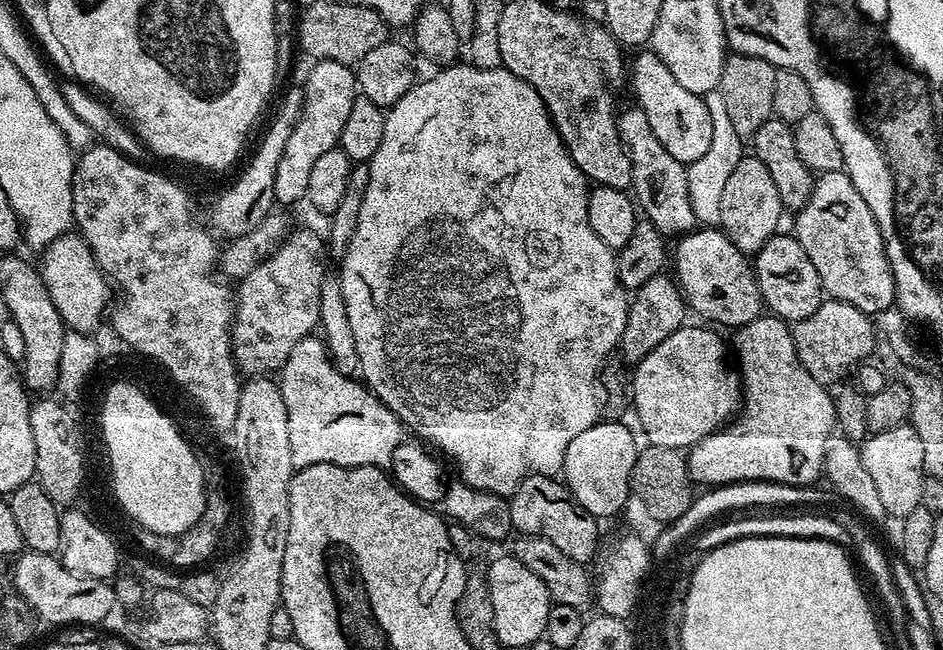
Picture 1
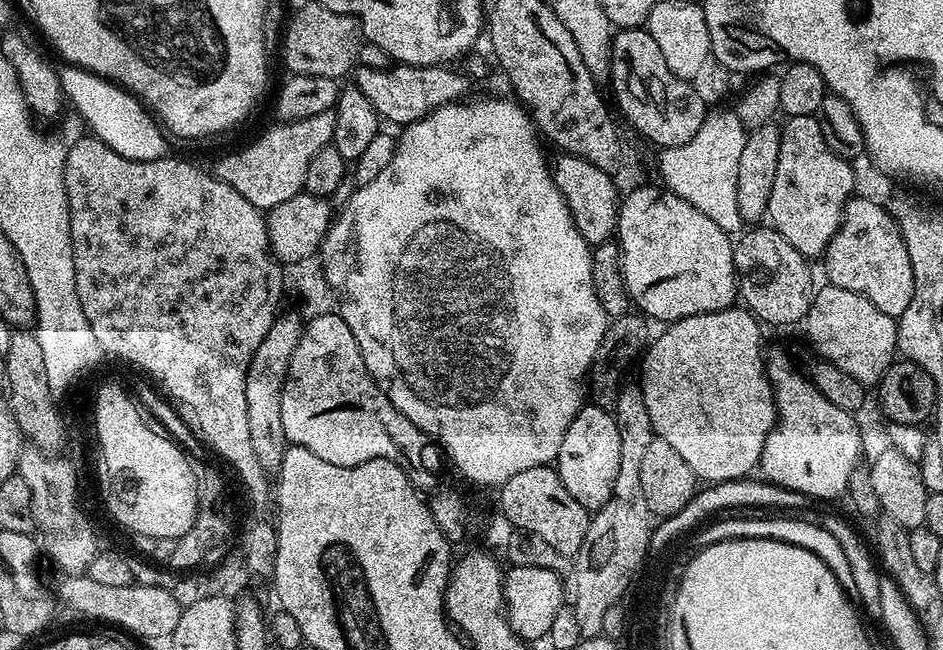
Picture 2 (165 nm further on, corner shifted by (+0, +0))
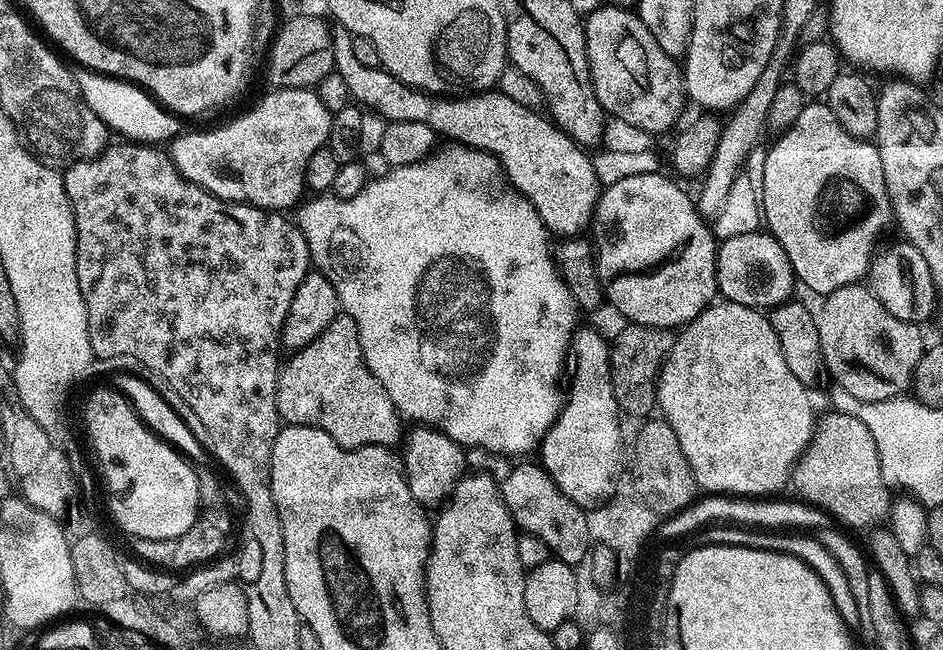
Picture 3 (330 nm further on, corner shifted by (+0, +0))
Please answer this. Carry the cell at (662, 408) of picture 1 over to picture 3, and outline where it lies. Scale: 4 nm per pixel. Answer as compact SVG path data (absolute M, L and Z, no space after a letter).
M733 300L713 302L698 314L689 324L684 325L682 331L673 339L670 354L664 359L660 374L656 381L656 403L659 415L678 434L678 446L682 446L682 454L686 454L686 462L696 479L697 489L708 494L731 494L736 498L764 498L769 494L776 494L783 484L789 483L792 469L795 468L808 443L812 441L812 433L816 426L817 417L812 416L812 400L809 389L804 387L798 378L794 378L790 366L786 366L786 358L782 358L782 346L778 334L774 334L772 321L763 311L747 308L736 304Z

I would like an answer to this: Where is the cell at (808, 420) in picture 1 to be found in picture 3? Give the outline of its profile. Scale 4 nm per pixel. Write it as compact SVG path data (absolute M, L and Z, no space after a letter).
M828 410L828 413L817 419L815 429L812 433L812 441L801 454L792 469L790 477L791 487L796 487L795 495L801 501L807 502L815 507L824 509L829 517L841 520L841 525L852 528L864 528L875 525L887 517L890 507L890 486L882 478L880 459L878 458L878 446L874 446L874 438L858 418L854 418L845 412Z

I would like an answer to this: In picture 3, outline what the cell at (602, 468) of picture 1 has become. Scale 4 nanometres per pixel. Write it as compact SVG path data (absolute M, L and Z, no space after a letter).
M581 327L573 335L571 355L576 356L576 369L572 372L572 385L567 385L566 399L563 401L560 413L550 430L540 441L538 449L539 463L554 478L558 490L570 498L579 508L593 510L592 508L603 509L612 496L615 494L619 476L622 473L620 467L620 420L622 413L618 402L614 398L614 386L610 374L610 344L603 340L592 328Z

